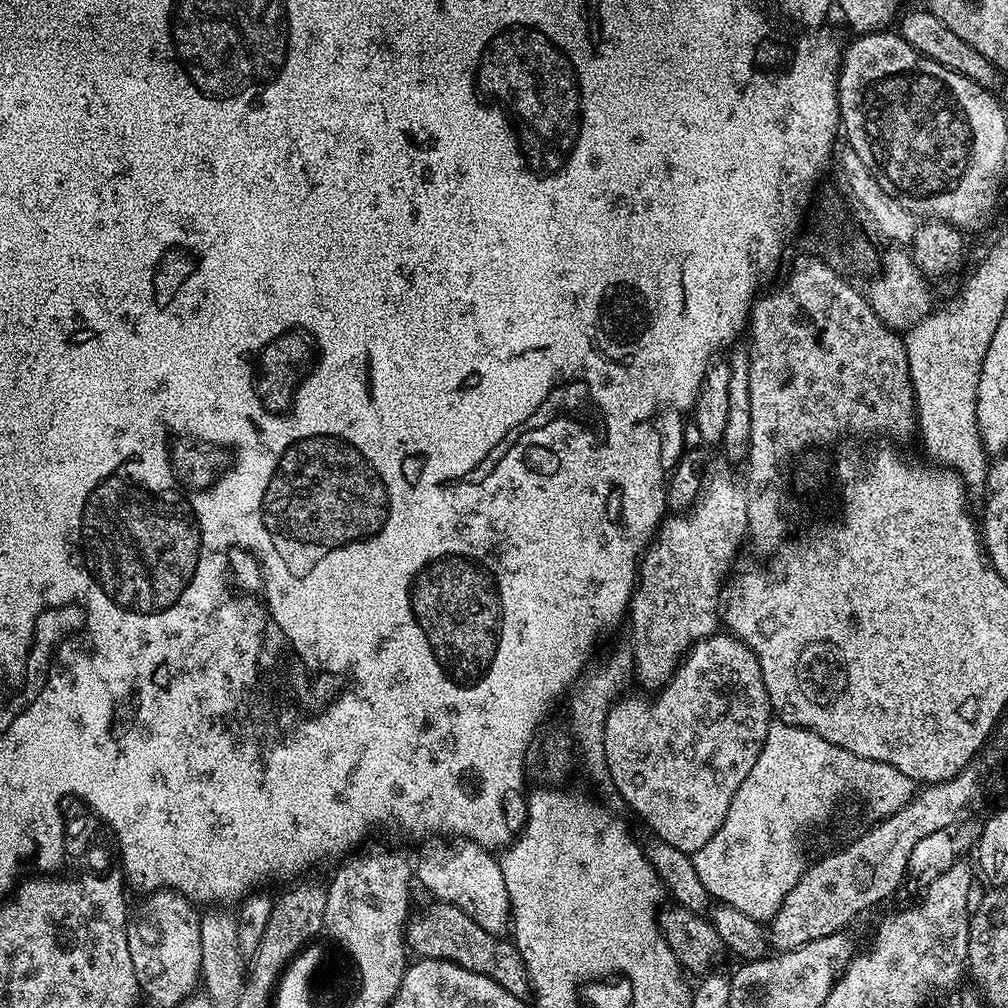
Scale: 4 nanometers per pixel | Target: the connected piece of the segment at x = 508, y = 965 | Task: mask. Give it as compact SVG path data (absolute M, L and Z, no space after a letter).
M428 902L420 913L409 919L406 929L406 944L417 957L425 960L453 960L466 970L474 970L478 974L486 974L486 978L494 978L498 986L510 990L514 998L527 1001L532 996L532 983L528 977L526 966L522 962L522 954L518 954L515 943L511 939L486 934L470 914L462 914L458 906Z

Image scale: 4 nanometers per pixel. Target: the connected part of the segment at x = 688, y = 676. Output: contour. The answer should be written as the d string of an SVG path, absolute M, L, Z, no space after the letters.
M723 635L708 636L694 644L653 700L644 696L617 699L606 718L607 779L612 779L621 798L648 823L655 839L689 854L704 846L722 826L738 786L746 782L746 774L762 754L768 726L774 719L756 653L735 636Z

